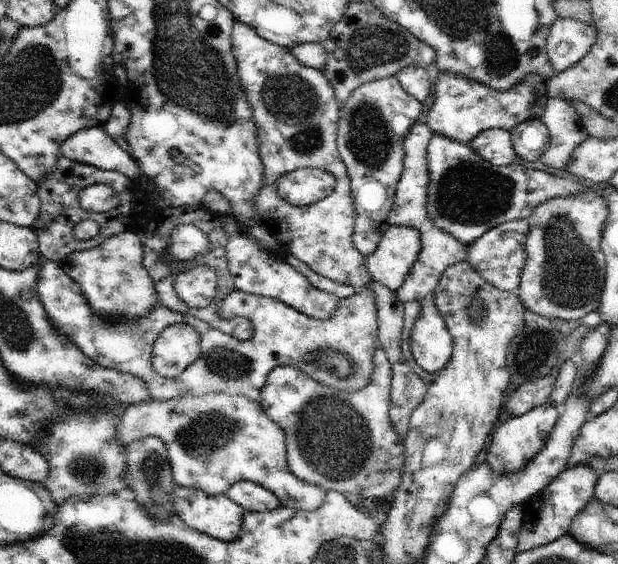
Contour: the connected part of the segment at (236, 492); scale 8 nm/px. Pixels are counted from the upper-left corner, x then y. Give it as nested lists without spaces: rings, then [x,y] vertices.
[[[251,481],[236,482],[226,495],[246,511],[265,512],[280,506],[279,498],[273,492]]]

